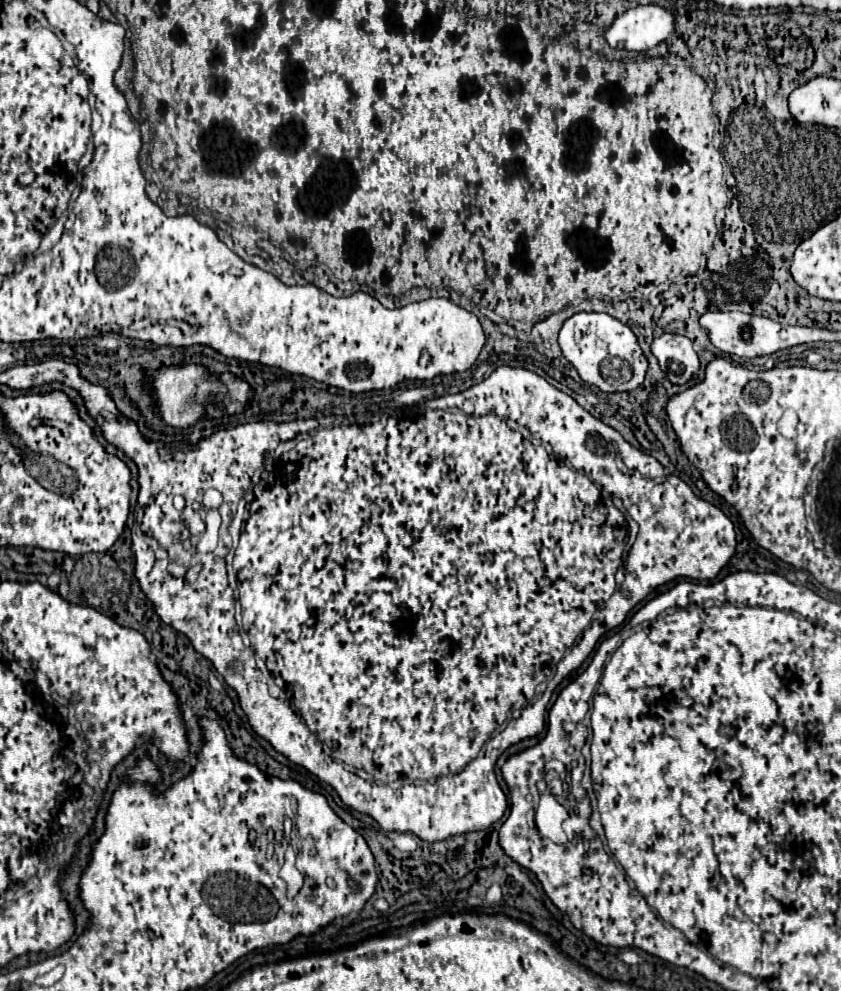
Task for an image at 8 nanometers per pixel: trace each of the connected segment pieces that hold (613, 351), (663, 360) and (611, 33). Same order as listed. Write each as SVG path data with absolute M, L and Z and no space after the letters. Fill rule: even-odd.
M576 313L568 317L562 323L562 329L558 333L558 343L562 349L562 355L574 365L578 375L590 383L596 385L600 391L634 391L646 375L648 361L636 341L636 335L620 323L618 319L610 317L608 313ZM608 357L614 357L616 361L608 361Z
M664 333L652 341L652 353L658 359L662 371L670 383L684 385L694 379L694 373L700 369L698 355L692 347L692 341L684 335Z
M638 5L612 21L604 39L612 49L648 51L674 33L674 15L658 5Z

